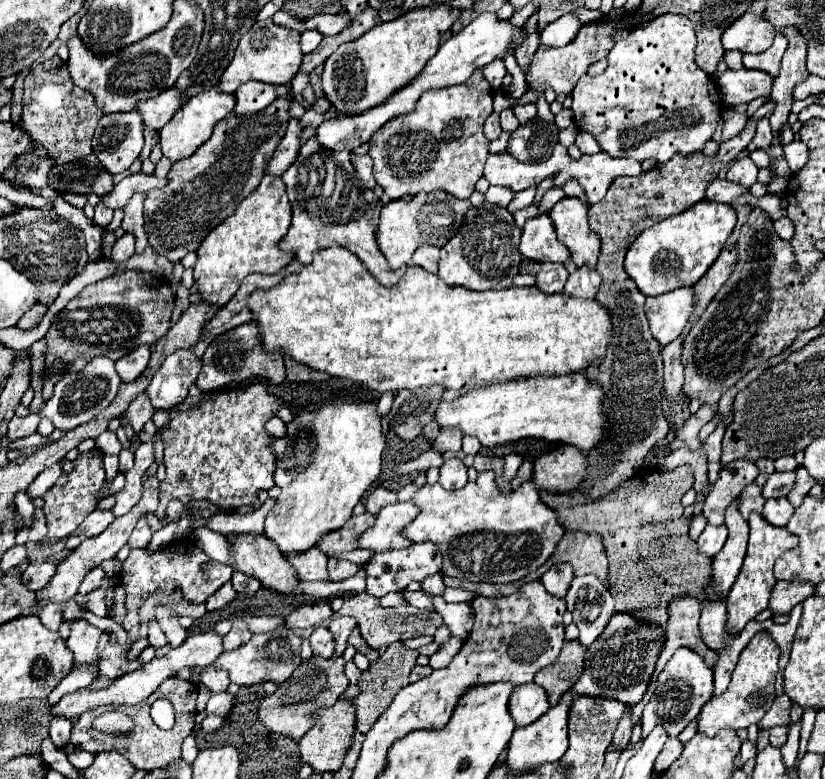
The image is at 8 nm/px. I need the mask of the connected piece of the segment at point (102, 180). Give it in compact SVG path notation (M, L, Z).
M90 154L88 158L80 158L76 162L68 162L62 166L52 168L50 172L50 186L60 192L74 192L74 194L98 194L104 196L112 192L114 182L112 174L106 170L94 170L96 154Z

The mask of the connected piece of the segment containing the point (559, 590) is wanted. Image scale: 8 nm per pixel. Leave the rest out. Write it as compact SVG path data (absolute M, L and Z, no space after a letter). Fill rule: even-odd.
M556 564L542 576L542 583L550 594L564 598L572 578L574 578L574 570L570 564Z

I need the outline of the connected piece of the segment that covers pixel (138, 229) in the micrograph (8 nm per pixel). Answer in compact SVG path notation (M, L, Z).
M142 192L132 196L124 208L124 220L122 220L122 228L136 236L136 252L142 252L148 246L146 232L144 232L144 218L142 218L144 198L146 198L146 194L142 194Z

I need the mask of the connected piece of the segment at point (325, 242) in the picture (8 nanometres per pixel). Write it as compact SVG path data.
M310 138L302 146L296 162L282 174L282 180L294 212L292 226L280 240L282 250L290 252L300 264L310 264L314 252L334 246L336 242L354 252L382 286L394 288L404 278L408 264L400 270L392 270L380 248L376 248L376 224L380 220L382 202L358 180L348 152L328 152L316 138Z

